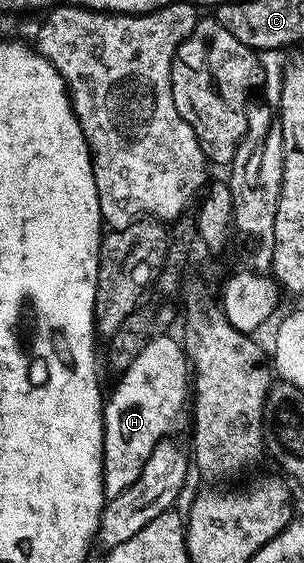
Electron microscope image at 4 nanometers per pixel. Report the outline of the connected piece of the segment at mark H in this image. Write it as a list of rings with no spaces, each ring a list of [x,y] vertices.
[[[171,334],[159,335],[150,340],[146,349],[134,357],[134,361],[119,376],[120,379],[107,396],[104,404],[104,493],[111,497],[122,493],[142,473],[146,461],[152,456],[152,450],[165,438],[164,435],[176,423],[180,410],[184,407],[184,398],[190,395],[190,360],[181,344],[172,340]]]

